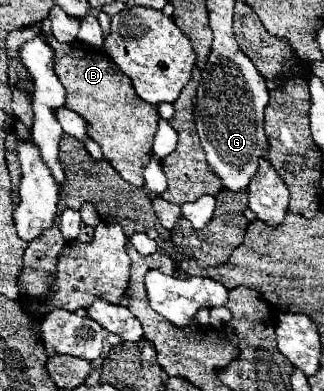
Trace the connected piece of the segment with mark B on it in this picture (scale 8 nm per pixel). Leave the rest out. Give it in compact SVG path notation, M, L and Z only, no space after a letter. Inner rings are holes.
M51 39L51 45L57 55L55 71L67 89L65 107L85 117L89 123L89 137L101 145L103 157L117 173L135 187L143 187L143 169L151 161L153 139L159 127L157 109L135 95L129 77L109 59L105 49L91 47L83 41L59 43Z

